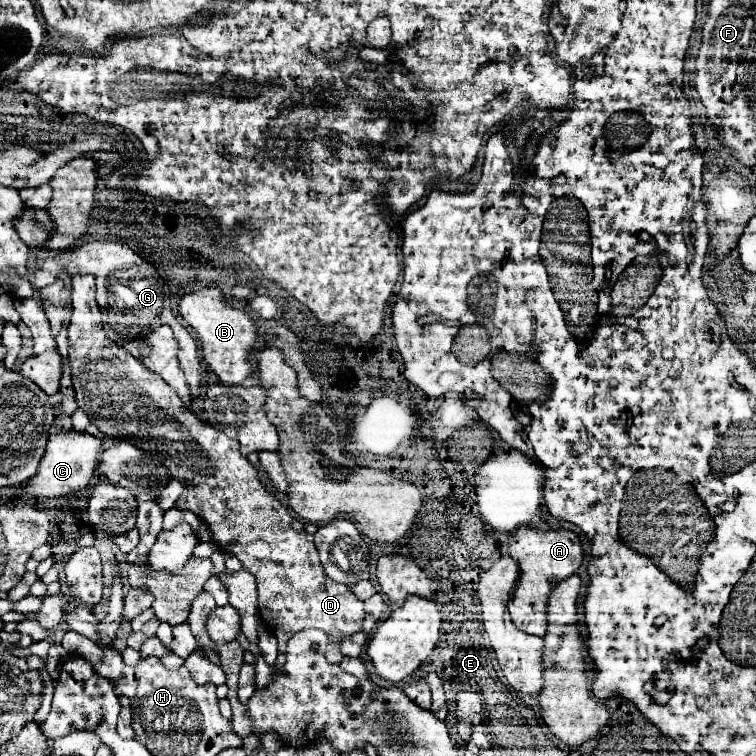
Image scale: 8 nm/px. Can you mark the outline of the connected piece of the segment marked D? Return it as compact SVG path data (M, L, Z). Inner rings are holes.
M72 276L68 358L78 406L92 422L102 420L104 436L128 440L144 452L156 454L168 468L170 478L186 484L176 506L198 514L210 526L214 542L222 546L220 550L234 554L242 562L242 568L256 578L260 620L278 640L276 668L282 668L286 662L286 642L304 628L324 630L332 638L328 662L340 664L340 640L362 630L362 602L348 586L324 576L312 534L304 530L304 524L274 494L264 490L258 470L240 454L238 442L228 440L224 432L214 430L190 414L156 372L148 370L122 346L106 338L94 292L96 284L92 276Z

